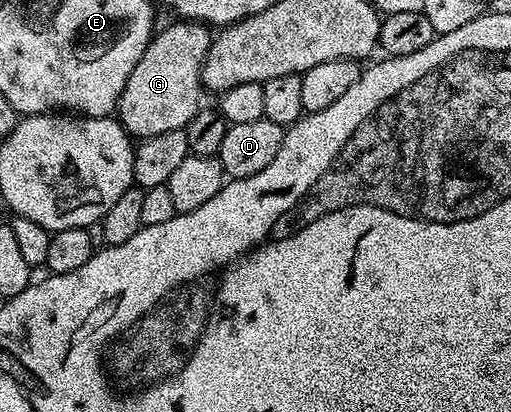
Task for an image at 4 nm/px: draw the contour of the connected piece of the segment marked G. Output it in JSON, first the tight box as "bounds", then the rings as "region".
{"bounds":[116,19,214,139],"region":[[[177,19],[174,22],[174,25],[169,25],[166,29],[158,28],[154,32],[153,38],[149,40],[147,51],[143,51],[143,59],[139,59],[139,63],[135,63],[135,71],[131,71],[131,79],[127,79],[127,87],[123,87],[121,98],[117,101],[116,120],[120,121],[130,138],[144,139],[162,135],[167,131],[184,129],[202,108],[201,72],[214,34],[211,32],[210,26],[203,25],[199,21]]]}

